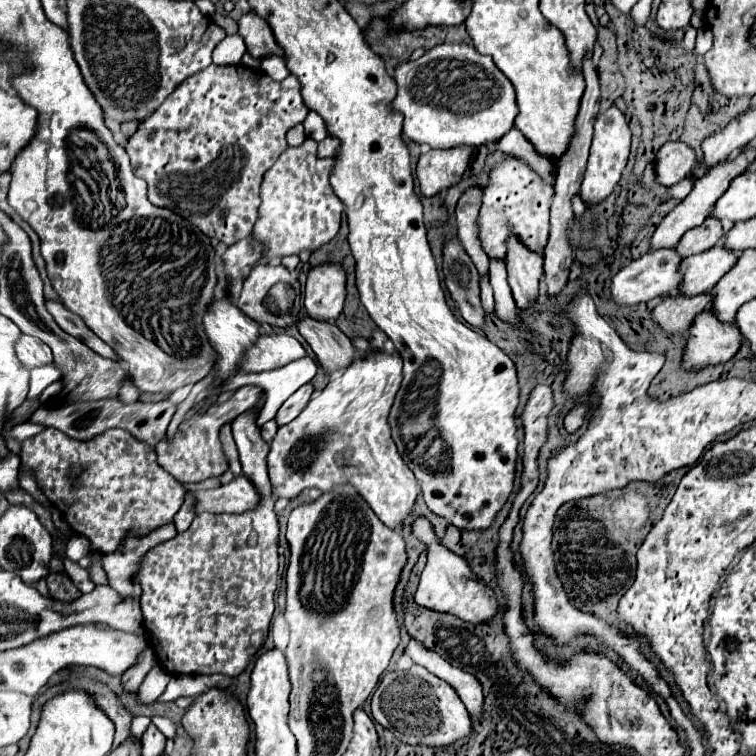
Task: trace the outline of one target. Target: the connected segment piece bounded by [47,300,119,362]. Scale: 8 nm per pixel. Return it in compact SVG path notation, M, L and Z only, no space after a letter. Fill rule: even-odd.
M49 300L49 302L47 302L47 310L49 310L49 314L53 316L53 320L55 320L67 334L83 340L85 346L89 346L95 354L119 362L119 356L111 350L111 346L107 346L103 340L99 340L99 336L95 336L89 328L85 328L85 322L83 322L77 314L69 312L61 302L51 302L51 300Z

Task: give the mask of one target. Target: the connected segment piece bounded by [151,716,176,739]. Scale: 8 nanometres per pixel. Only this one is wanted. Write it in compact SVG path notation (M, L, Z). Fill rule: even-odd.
M158 716L151 717L151 721L157 728L165 735L166 738L174 739L176 736L175 725L166 718L160 718Z

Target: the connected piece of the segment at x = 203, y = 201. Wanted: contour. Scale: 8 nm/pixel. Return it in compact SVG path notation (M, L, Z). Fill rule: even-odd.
M211 64L207 70L185 78L179 88L175 88L165 98L163 106L159 106L155 114L141 122L139 130L127 144L127 154L131 158L133 172L147 182L147 196L155 206L173 210L175 214L195 224L203 234L219 238L223 244L231 246L253 232L259 212L259 188L263 174L287 148L287 130L295 124L301 124L307 114L309 110L301 98L301 86L295 76L287 76L283 82L275 82L261 70L251 70L243 64ZM179 180L191 186L181 196L175 194L175 188L183 188L183 182Z

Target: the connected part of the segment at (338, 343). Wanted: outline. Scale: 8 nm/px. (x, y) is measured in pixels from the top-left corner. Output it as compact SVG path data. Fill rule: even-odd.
M305 316L299 320L297 330L307 340L307 344L317 356L317 362L327 374L339 372L353 362L355 348L335 324Z

